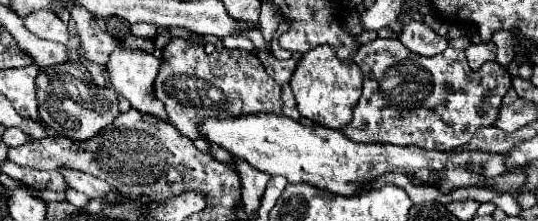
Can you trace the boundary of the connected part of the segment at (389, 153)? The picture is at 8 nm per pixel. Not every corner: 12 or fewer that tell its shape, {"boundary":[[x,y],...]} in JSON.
{"boundary":[[277,114],[207,118],[199,132],[287,182],[353,196],[381,174],[503,154],[357,144]]}

